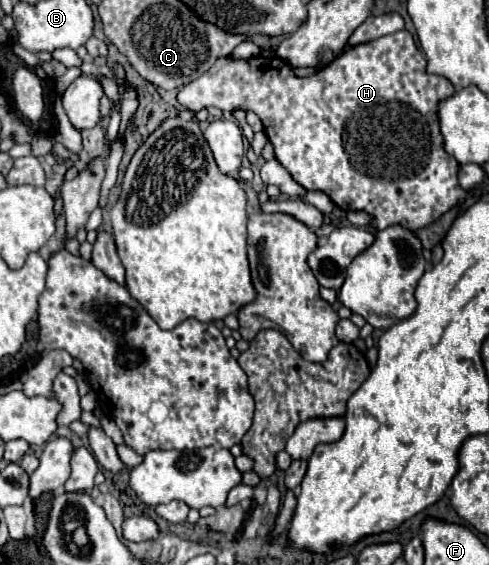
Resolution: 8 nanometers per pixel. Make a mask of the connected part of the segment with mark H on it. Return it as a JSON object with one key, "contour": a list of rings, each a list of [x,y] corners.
{"contour":[[[400,30],[396,34],[382,36],[382,38],[374,40],[374,42],[358,44],[358,46],[352,46],[352,48],[344,50],[344,54],[340,54],[328,66],[324,66],[320,72],[316,72],[316,74],[312,74],[308,78],[298,78],[294,74],[294,68],[288,62],[278,60],[276,56],[272,56],[272,58],[254,56],[254,58],[248,58],[248,60],[232,60],[230,56],[218,58],[218,62],[206,74],[202,74],[200,78],[196,78],[190,84],[186,84],[184,88],[180,88],[178,102],[184,108],[192,110],[192,112],[198,112],[200,108],[210,108],[210,106],[214,106],[214,108],[218,108],[222,112],[232,112],[238,106],[252,110],[264,122],[266,136],[268,136],[268,140],[272,142],[272,146],[276,150],[276,160],[290,172],[290,176],[300,186],[304,186],[306,190],[320,190],[320,192],[328,194],[330,200],[336,206],[340,206],[342,210],[364,210],[364,212],[372,214],[374,216],[372,224],[378,230],[384,230],[386,226],[396,226],[398,224],[398,226],[406,226],[408,230],[416,232],[418,228],[424,228],[424,226],[436,222],[450,208],[458,206],[458,202],[462,202],[462,198],[466,196],[466,192],[458,184],[458,168],[460,168],[460,164],[456,162],[454,156],[446,154],[446,150],[442,146],[442,132],[440,132],[440,126],[438,126],[438,102],[442,102],[442,98],[450,98],[450,94],[454,94],[454,86],[446,78],[426,72],[424,54],[418,50],[412,34],[408,30]]]}

